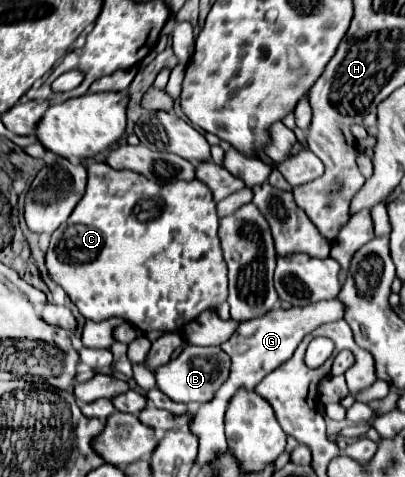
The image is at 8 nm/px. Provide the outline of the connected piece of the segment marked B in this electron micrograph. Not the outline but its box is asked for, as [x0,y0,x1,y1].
[154,345,230,405]

